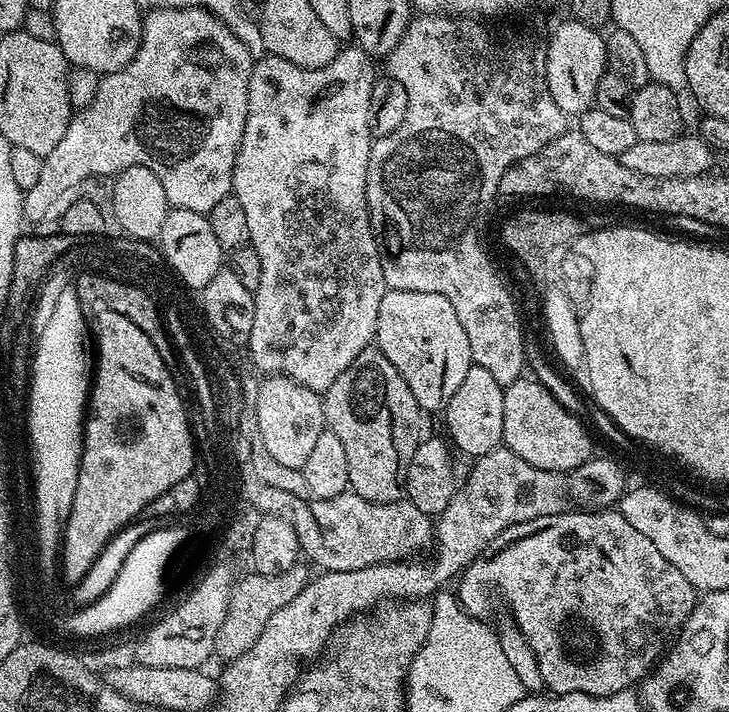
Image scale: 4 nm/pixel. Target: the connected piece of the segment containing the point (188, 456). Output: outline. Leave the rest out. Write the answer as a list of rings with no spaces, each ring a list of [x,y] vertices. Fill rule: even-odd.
[[[100,306],[95,310],[96,317],[91,317],[90,324],[94,329],[96,327],[96,362],[94,358],[94,375],[90,380],[90,395],[87,398],[86,419],[83,429],[83,448],[81,450],[80,469],[77,476],[77,489],[74,490],[73,504],[70,506],[68,519],[63,525],[62,533],[64,535],[64,549],[66,550],[66,558],[62,561],[64,565],[63,583],[71,586],[74,583],[82,582],[82,578],[94,566],[94,562],[98,559],[99,554],[104,547],[108,545],[110,539],[117,535],[136,515],[143,513],[148,504],[154,502],[159,495],[166,494],[168,490],[176,482],[190,476],[192,468],[195,466],[198,453],[194,447],[193,429],[190,427],[190,420],[184,413],[184,400],[180,397],[180,392],[176,389],[176,376],[174,372],[168,368],[166,362],[159,356],[158,350],[155,349],[154,343],[147,337],[130,318],[124,317],[114,308],[109,306]]]

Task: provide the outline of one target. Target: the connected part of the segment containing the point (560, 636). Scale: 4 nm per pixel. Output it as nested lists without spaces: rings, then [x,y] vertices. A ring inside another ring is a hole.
[[[561,510],[549,516],[539,516],[502,530],[500,538],[492,541],[491,545],[485,548],[476,560],[470,562],[468,567],[464,569],[458,580],[458,585],[460,584],[458,599],[460,605],[469,614],[480,618],[485,615],[483,612],[488,608],[488,591],[493,588],[494,591],[500,592],[501,598],[508,603],[508,608],[512,611],[510,613],[511,619],[525,635],[531,650],[534,650],[534,654],[537,656],[538,668],[544,679],[544,687],[549,693],[581,692],[591,696],[609,696],[610,694],[627,692],[633,686],[639,685],[644,677],[652,671],[660,657],[664,655],[670,641],[694,610],[698,592],[677,567],[672,566],[670,562],[662,558],[657,547],[654,546],[653,542],[650,542],[649,538],[642,536],[641,531],[634,530],[634,527],[630,526],[619,510],[568,511]]]

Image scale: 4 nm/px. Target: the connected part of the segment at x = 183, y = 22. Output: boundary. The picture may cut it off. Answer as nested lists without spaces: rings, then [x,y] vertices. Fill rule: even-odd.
[[[154,8],[143,17],[143,21],[144,29],[138,54],[134,54],[134,58],[125,68],[117,72],[109,72],[101,79],[93,104],[73,115],[66,134],[62,134],[62,142],[58,142],[58,146],[54,146],[54,150],[50,150],[50,154],[43,157],[44,165],[38,183],[30,186],[30,190],[24,193],[24,218],[29,225],[32,223],[32,226],[39,226],[42,218],[50,215],[59,205],[66,190],[70,190],[70,186],[78,186],[78,182],[93,178],[115,177],[116,173],[130,166],[146,166],[146,170],[154,170],[158,182],[162,182],[162,190],[166,190],[169,205],[174,208],[206,214],[214,210],[214,206],[218,206],[218,202],[222,202],[222,198],[226,198],[231,193],[234,162],[238,158],[238,146],[242,146],[242,134],[246,130],[250,78],[254,63],[251,50],[217,16],[213,16],[204,8]]]

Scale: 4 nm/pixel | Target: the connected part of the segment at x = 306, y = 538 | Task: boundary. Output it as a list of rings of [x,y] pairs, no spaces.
[[[349,490],[334,498],[313,498],[312,506],[312,514],[322,514],[320,518],[330,516],[326,528],[332,526],[332,530],[318,530],[318,522],[310,518],[306,524],[300,524],[295,541],[299,551],[303,555],[305,552],[317,564],[317,569],[325,572],[362,570],[366,566],[389,564],[392,560],[409,561],[427,553],[434,544],[433,521],[406,498],[389,504],[375,504]]]

